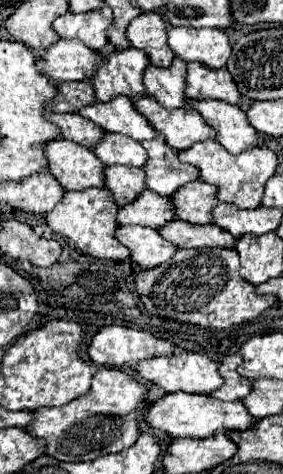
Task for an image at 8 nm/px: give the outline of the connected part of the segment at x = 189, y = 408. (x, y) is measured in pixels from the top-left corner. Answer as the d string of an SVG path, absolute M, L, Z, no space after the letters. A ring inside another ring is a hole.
M168 393L156 403L150 405L146 413L146 421L154 429L162 429L170 433L172 437L190 437L190 439L202 439L212 437L216 433L228 433L228 431L244 431L256 425L256 417L252 419L250 411L244 403L234 401L226 403L220 399L214 399L210 395L192 395L192 393Z

